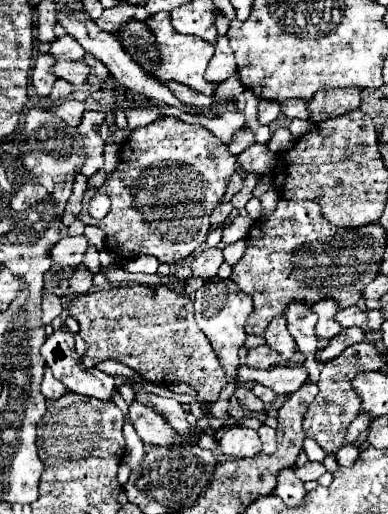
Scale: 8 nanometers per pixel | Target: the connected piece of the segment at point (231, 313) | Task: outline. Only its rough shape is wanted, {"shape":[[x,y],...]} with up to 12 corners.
{"shape":[[232,280],[194,294],[196,322],[228,386],[210,414],[226,418],[252,300]]}

